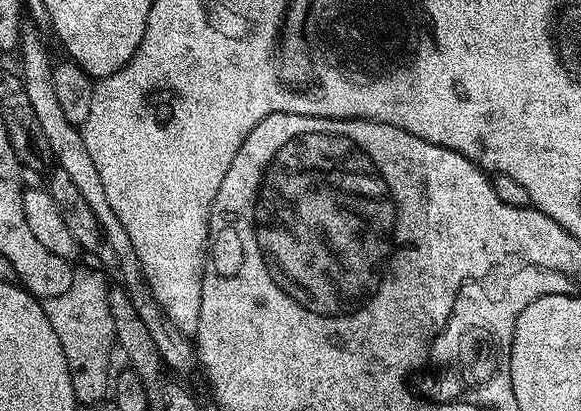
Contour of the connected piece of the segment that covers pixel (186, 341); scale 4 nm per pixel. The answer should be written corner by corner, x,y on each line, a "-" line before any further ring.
34,31
23,32
20,38
20,54
22,53
22,69
20,76
26,85
28,99
32,103
32,111
36,111
36,123
40,123
42,140
45,148
54,156
53,164
68,174
68,179
76,186
76,191
84,199
88,211
98,224
98,230
102,233
104,249
110,252
114,265
118,268
117,280
122,290
132,299
132,307
136,307
136,315
144,319
144,327
148,327
148,335
152,335
152,343
156,343
156,351
162,356
162,364
174,373
190,373
196,369
196,345
191,338
185,337
166,317
166,313
160,307
160,303
154,297
146,276
142,270
140,259
136,255
136,247
132,247
132,239
128,239
128,231
124,231
124,223
116,219
116,211
112,211
112,203
108,203
108,195
104,195
104,183
96,171
96,163
92,163
92,155
88,155
88,147
84,147
79,128
68,123
64,119
64,111
60,111
60,105
56,100
56,91
52,87
52,61
46,57
43,47
40,45
41,38

